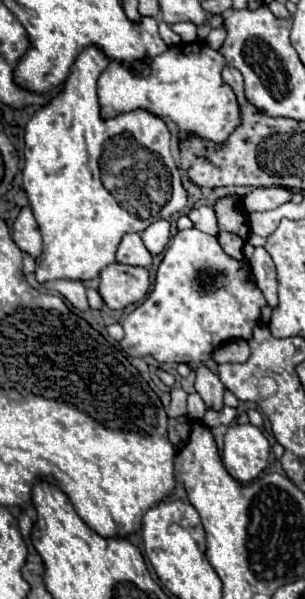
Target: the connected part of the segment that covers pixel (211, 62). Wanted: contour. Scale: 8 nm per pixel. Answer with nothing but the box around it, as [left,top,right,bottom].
[98,42,242,144]

